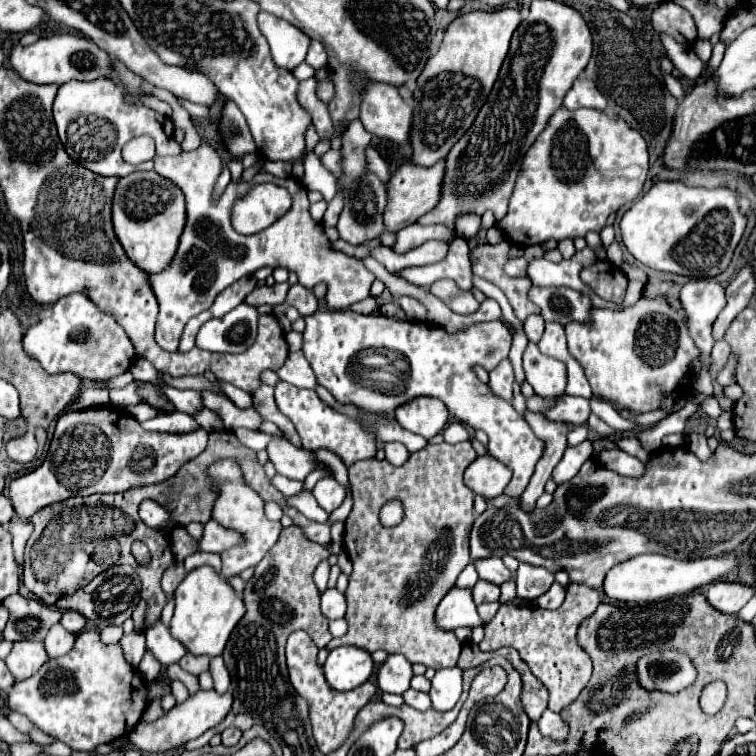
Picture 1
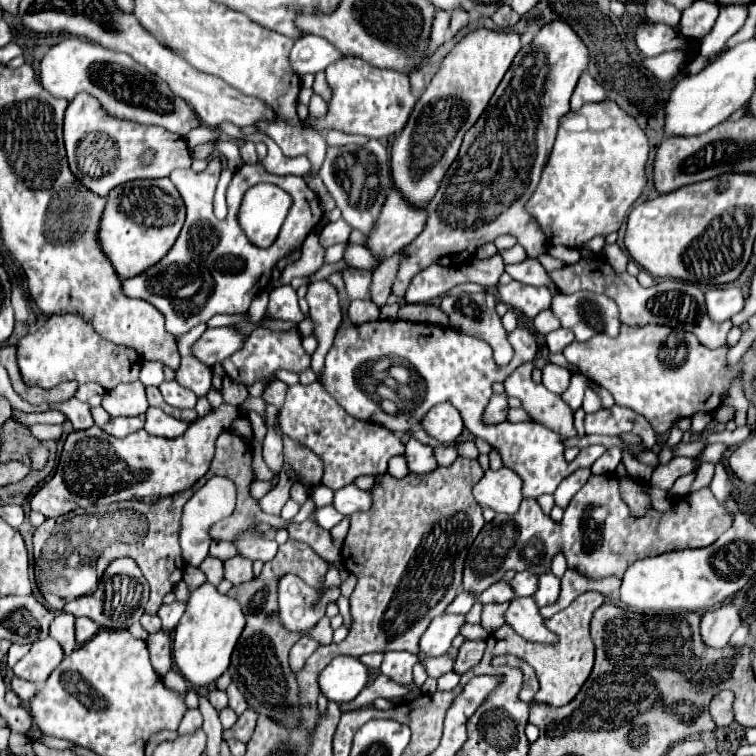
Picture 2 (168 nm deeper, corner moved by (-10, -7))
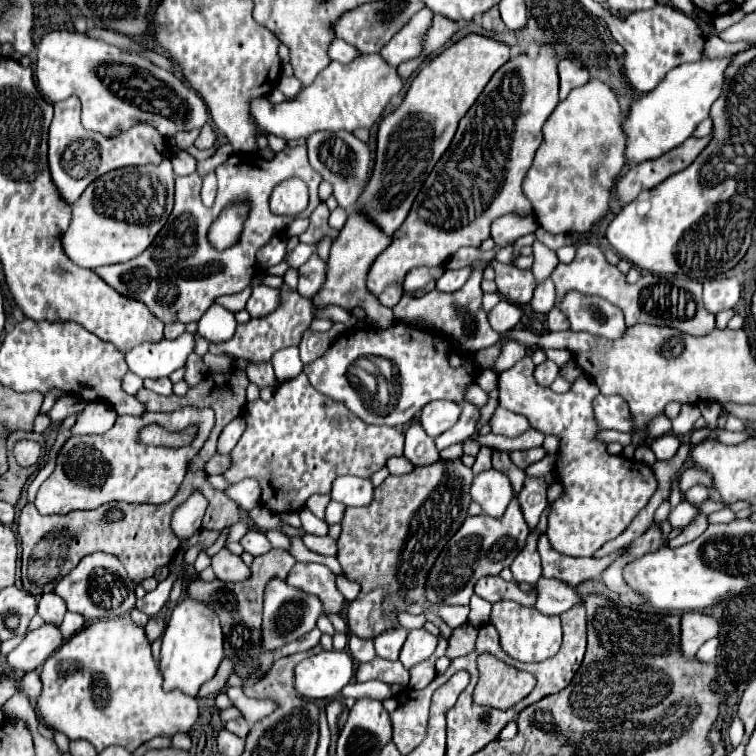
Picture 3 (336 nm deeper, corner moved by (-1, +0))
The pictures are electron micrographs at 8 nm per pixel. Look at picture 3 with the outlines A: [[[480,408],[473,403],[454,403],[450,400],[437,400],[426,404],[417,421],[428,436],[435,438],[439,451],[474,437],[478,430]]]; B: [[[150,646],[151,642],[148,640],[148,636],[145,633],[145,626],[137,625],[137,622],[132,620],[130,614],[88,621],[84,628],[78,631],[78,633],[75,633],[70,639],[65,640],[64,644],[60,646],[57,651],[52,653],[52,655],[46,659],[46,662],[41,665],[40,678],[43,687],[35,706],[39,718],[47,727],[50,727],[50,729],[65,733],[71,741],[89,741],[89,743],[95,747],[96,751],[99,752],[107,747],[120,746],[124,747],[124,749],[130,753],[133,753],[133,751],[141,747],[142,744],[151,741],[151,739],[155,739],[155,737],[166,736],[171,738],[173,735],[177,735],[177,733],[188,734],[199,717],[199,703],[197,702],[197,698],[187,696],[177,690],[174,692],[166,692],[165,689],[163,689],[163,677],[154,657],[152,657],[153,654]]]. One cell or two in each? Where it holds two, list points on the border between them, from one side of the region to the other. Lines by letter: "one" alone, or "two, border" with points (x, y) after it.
A: two, border (461, 404), (459, 417), (455, 423), (434, 437)
B: one

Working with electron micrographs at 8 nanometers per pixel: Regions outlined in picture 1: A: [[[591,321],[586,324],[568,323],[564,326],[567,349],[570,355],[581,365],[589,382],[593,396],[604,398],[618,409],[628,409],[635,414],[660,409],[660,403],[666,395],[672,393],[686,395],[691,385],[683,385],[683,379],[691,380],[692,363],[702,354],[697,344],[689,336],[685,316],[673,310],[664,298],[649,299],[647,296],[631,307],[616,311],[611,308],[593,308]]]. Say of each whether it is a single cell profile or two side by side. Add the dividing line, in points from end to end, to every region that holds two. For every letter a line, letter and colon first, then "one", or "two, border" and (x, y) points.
A: one

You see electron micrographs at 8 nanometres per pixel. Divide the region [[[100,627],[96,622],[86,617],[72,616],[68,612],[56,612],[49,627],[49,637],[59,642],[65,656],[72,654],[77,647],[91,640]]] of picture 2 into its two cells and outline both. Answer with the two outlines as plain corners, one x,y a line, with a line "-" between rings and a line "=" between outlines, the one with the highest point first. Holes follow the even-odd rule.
56,612
56,616
49,627
49,637
59,642
65,656
72,654
78,647
75,634
76,616
72,616
68,612
=
76,617
75,634
78,647
86,644
97,632
100,632
100,627
96,622
86,617

